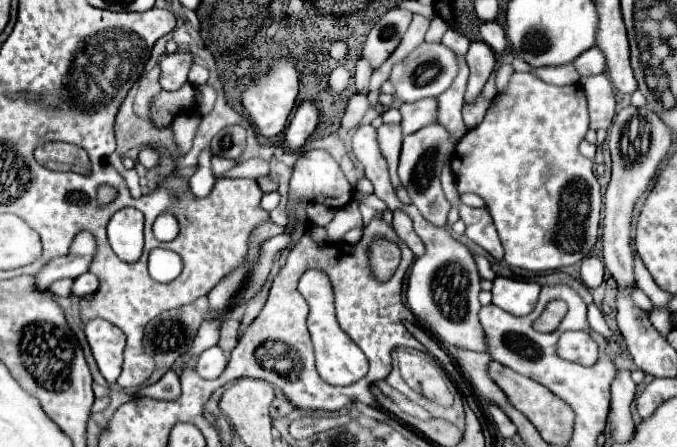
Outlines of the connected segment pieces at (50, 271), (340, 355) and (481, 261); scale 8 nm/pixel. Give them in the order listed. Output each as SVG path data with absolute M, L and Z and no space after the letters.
M80 230L72 242L72 248L66 256L54 258L50 266L44 266L40 274L36 274L36 288L46 290L52 282L60 278L78 278L88 272L92 258L96 254L96 240L90 230Z
M308 270L300 280L300 294L306 298L310 306L308 314L308 330L312 334L314 352L316 352L316 368L324 382L346 386L354 384L356 380L364 378L368 372L368 360L364 352L340 330L334 314L334 298L332 298L332 284L328 282L328 276L320 274L318 270Z
M472 252L472 254L474 256L480 277L482 279L492 281L496 277L496 273L492 270L489 261L485 257L480 256L474 252Z

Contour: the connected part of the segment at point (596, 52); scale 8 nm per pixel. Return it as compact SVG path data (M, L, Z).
M590 48L574 60L574 68L578 70L580 76L604 74L606 72L606 58L600 48Z

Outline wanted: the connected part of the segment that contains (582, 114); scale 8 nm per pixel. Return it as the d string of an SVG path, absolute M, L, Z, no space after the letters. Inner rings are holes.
M514 72L508 90L498 94L490 112L476 128L458 142L450 162L460 194L478 194L494 218L504 246L504 262L530 272L558 270L584 260L596 240L600 224L602 194L592 172L594 162L578 152L578 144L588 132L586 96L580 84L552 86L536 78L534 72Z

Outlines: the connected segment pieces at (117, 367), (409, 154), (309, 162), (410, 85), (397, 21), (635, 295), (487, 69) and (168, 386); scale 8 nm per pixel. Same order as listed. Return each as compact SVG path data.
M100 318L88 320L84 330L102 376L108 382L116 382L124 360L122 356L126 346L124 332L118 326L112 326L108 320L100 320Z
M428 124L420 128L414 134L404 136L402 144L402 154L400 154L400 166L398 166L398 176L402 180L402 186L408 190L412 204L420 210L420 214L432 222L434 226L446 226L448 212L450 212L450 202L446 200L442 186L440 186L440 170L444 162L452 158L456 138L444 130L440 124Z
M310 150L298 158L298 162L294 166L294 174L290 178L290 204L298 202L298 200L326 204L332 210L338 210L352 200L350 182L342 174L338 162L326 150Z
M420 44L410 56L406 56L400 64L394 66L392 74L390 74L390 82L396 88L396 96L402 102L416 102L422 98L438 98L444 90L448 90L448 86L452 84L452 80L458 76L458 56L454 50L450 50L444 44Z
M392 8L388 10L370 30L366 42L364 42L364 50L362 50L362 58L368 58L372 68L378 68L400 44L408 24L412 20L412 14L400 8Z
M636 288L636 290L632 292L632 300L636 300L636 304L638 304L642 310L646 310L646 312L652 312L652 310L654 310L654 304L650 302L650 298L648 298L640 288Z
M472 42L470 50L466 54L466 62L468 62L468 68L470 68L466 102L472 102L476 98L476 94L480 94L480 90L484 88L490 74L494 72L496 56L486 42Z
M168 370L156 384L140 388L138 396L154 396L160 400L176 400L180 396L180 380L174 370Z

